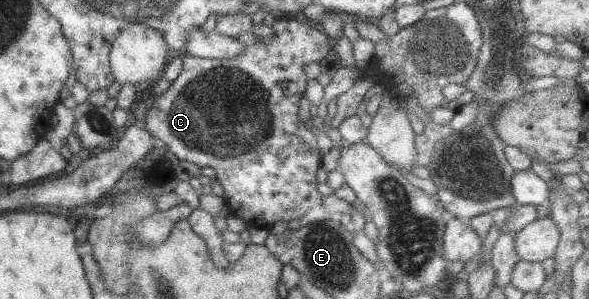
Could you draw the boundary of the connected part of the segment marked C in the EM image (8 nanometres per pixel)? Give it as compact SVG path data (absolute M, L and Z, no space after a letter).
M303 17L281 18L273 22L273 36L269 39L257 37L257 42L251 46L245 46L239 56L229 59L203 59L202 57L185 54L182 58L183 70L181 74L171 82L171 86L159 96L154 96L153 103L149 106L145 116L144 127L147 133L151 133L156 141L165 143L166 151L180 162L189 161L198 167L211 167L215 171L215 179L223 187L224 199L229 216L239 217L245 221L255 221L259 227L270 228L277 221L285 220L287 223L297 217L302 217L318 204L320 193L317 191L317 170L323 165L322 157L317 147L317 136L313 134L311 126L305 124L299 116L301 98L305 95L307 87L307 75L305 65L307 63L319 62L329 53L332 48L329 44L329 36L322 30L321 26L305 21Z

